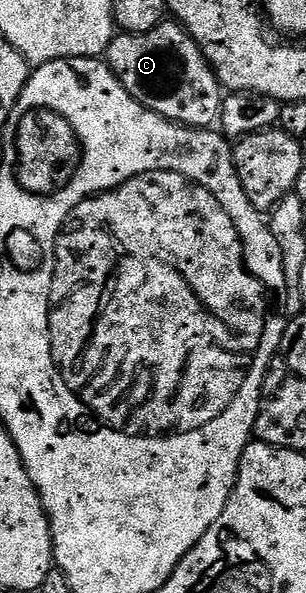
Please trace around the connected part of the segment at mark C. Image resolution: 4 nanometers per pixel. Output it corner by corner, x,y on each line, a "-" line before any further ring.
163,20
152,32
143,34
115,33
104,61
144,108
182,126
210,128
219,121
223,88
196,40
179,22

